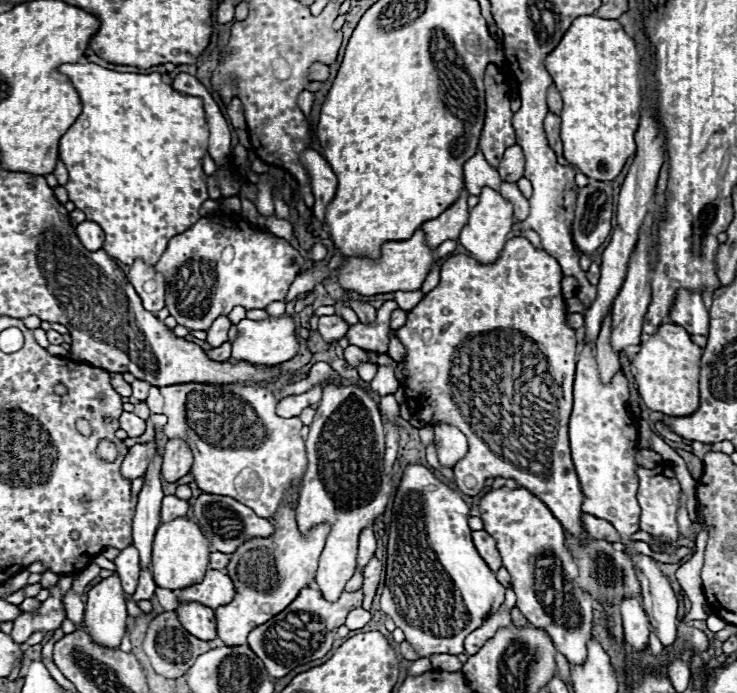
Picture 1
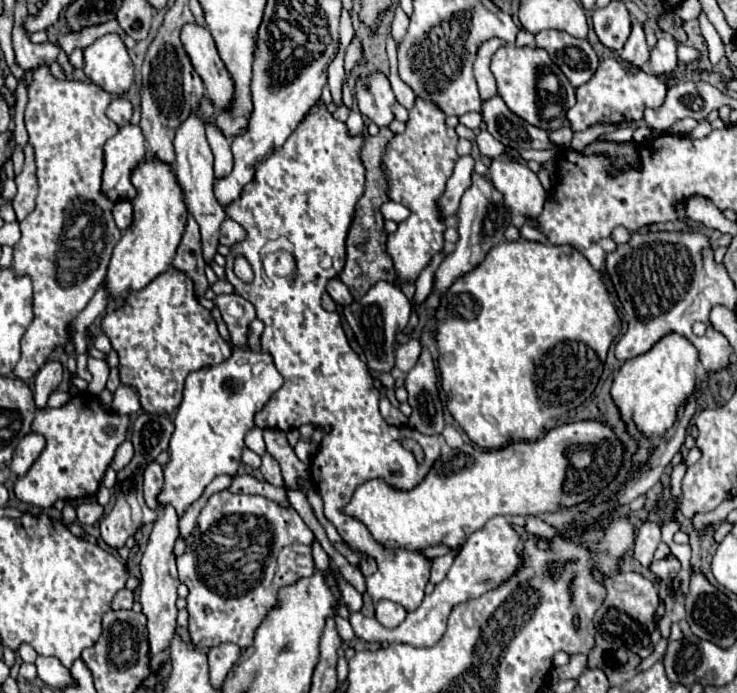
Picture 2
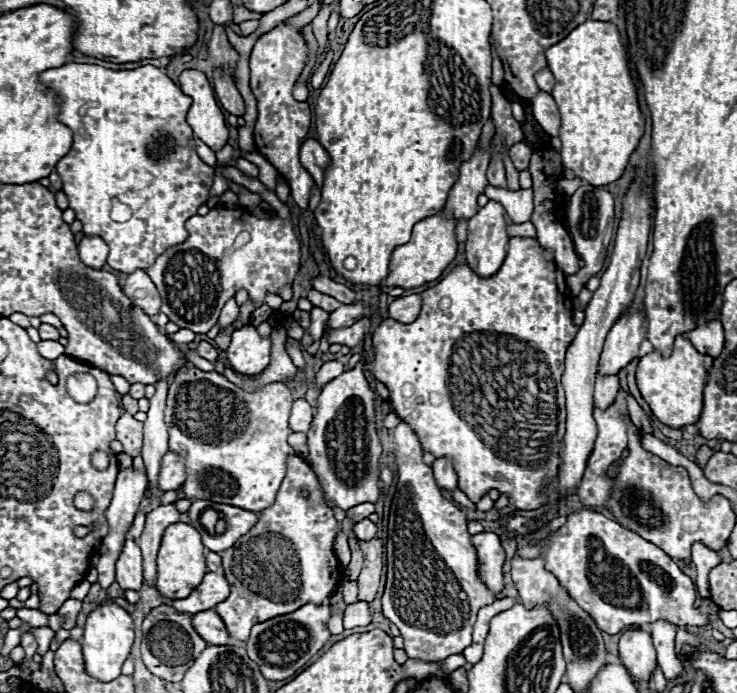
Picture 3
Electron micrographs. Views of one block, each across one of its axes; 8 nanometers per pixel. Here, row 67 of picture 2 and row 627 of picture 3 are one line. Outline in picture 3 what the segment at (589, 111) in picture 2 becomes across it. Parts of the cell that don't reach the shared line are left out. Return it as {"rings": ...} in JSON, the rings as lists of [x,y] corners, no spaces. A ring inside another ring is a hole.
{"rings":[[[584,508],[572,512],[568,522],[554,532],[548,550],[542,552],[540,548],[524,546],[520,554],[524,558],[542,554],[546,570],[566,586],[568,594],[596,620],[598,628],[608,634],[618,634],[628,626],[644,626],[662,618],[676,626],[702,626],[719,619],[721,608],[710,599],[694,608],[694,584],[668,554],[594,510]]]}

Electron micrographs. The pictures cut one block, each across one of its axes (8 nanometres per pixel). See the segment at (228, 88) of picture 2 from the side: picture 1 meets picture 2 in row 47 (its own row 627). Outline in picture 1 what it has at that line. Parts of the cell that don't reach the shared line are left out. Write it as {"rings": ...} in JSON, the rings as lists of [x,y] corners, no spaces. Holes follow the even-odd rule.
{"rings":[[[180,602],[176,608],[178,620],[182,626],[202,640],[214,640],[216,638],[216,620],[214,610],[208,606],[202,606],[198,602]]]}

